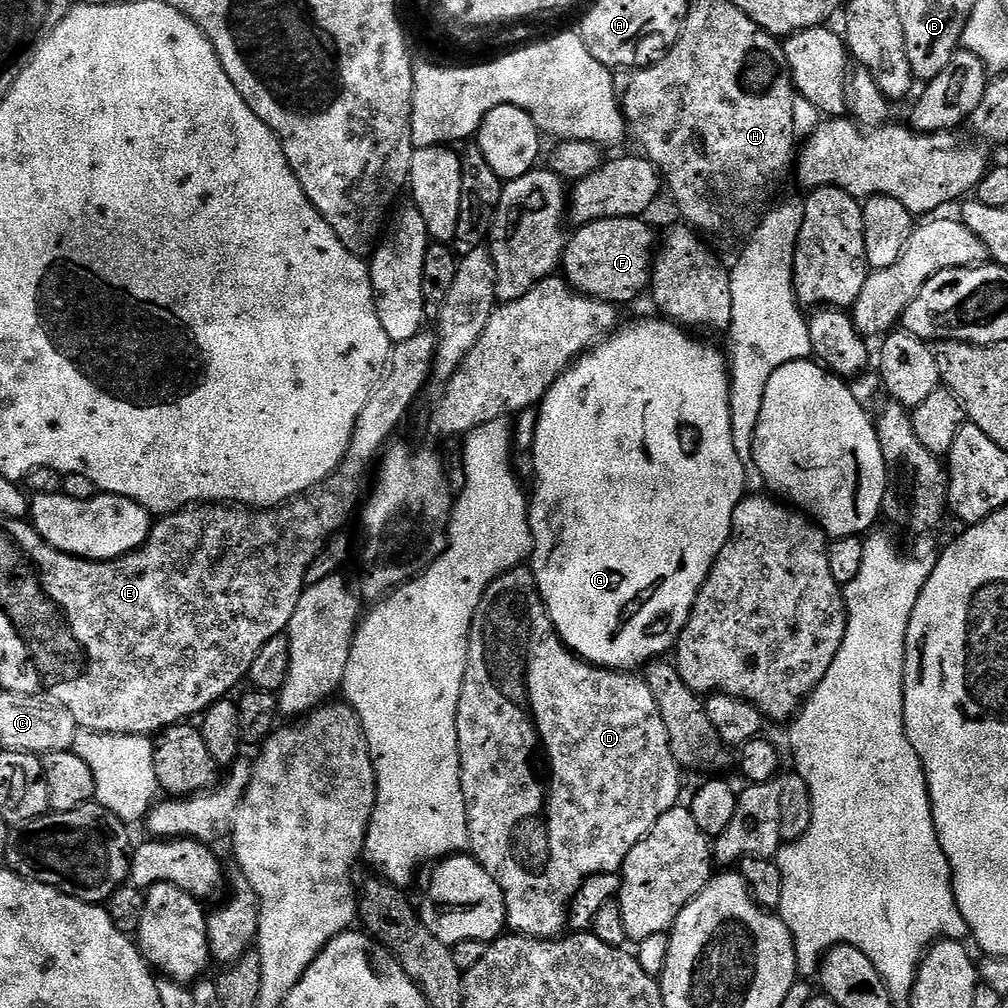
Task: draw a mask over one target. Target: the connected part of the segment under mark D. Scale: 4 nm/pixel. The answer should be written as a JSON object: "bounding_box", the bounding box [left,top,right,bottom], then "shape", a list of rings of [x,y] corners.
{"bounding_box":[456,566,682,940],"shape":[[[521,566],[519,568],[511,568],[510,571],[502,573],[497,580],[490,582],[486,594],[482,594],[482,602],[474,614],[472,629],[468,635],[468,661],[466,662],[466,674],[462,682],[462,694],[458,702],[456,725],[458,726],[458,754],[460,755],[462,794],[466,798],[468,846],[471,855],[475,856],[476,861],[484,867],[486,874],[490,874],[490,878],[494,878],[494,882],[498,882],[506,902],[507,927],[517,936],[533,936],[536,940],[551,940],[559,937],[565,931],[568,923],[568,907],[572,901],[572,895],[579,890],[582,882],[594,874],[602,874],[603,872],[619,873],[620,867],[624,865],[626,854],[630,854],[630,850],[634,850],[634,846],[638,846],[638,842],[642,842],[646,838],[646,834],[650,834],[650,830],[656,825],[658,818],[662,818],[662,814],[666,814],[671,808],[677,807],[679,800],[676,799],[680,796],[680,775],[682,775],[682,769],[676,763],[674,754],[670,750],[670,734],[666,734],[666,722],[662,722],[662,714],[658,710],[658,702],[654,702],[654,694],[650,694],[650,686],[644,680],[643,675],[615,668],[597,668],[596,665],[588,664],[580,659],[580,657],[574,655],[573,652],[568,651],[568,647],[560,641],[560,635],[556,632],[554,622],[542,602],[540,591],[536,588],[536,580],[532,577],[531,567]]]}

